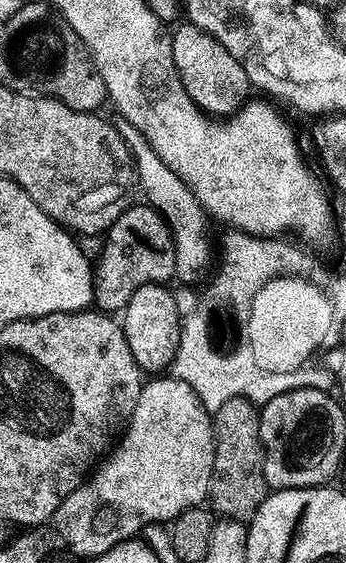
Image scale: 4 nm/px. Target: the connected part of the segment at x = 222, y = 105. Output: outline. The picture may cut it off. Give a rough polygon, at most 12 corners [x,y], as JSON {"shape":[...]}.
{"shape":[[197,25],[170,36],[186,95],[220,119],[250,97],[242,63]]}

